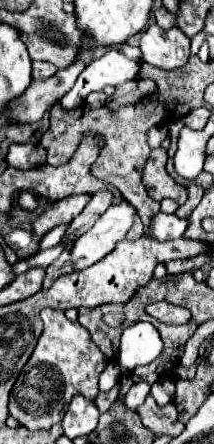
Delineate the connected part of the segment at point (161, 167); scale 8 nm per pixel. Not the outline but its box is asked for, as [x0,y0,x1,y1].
[145,148,187,206]

